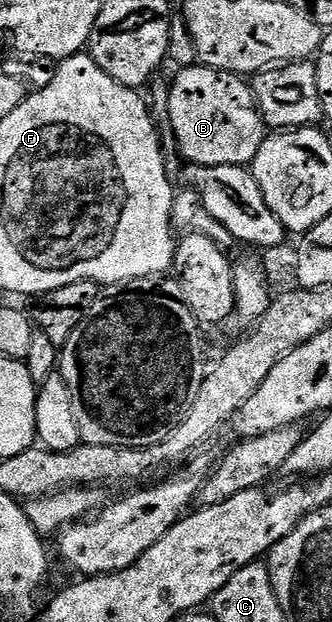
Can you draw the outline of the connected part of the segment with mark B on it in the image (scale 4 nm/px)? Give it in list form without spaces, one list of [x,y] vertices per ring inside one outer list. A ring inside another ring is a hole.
[[[194,66],[176,74],[169,86],[167,121],[186,161],[203,166],[252,165],[267,135],[252,87],[242,77],[217,68]]]

